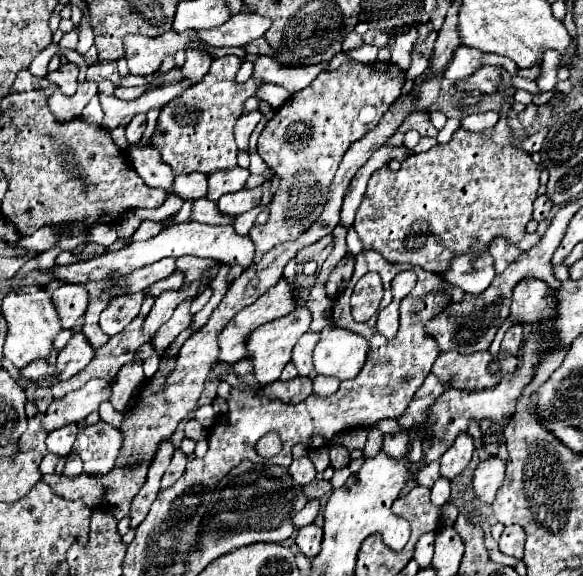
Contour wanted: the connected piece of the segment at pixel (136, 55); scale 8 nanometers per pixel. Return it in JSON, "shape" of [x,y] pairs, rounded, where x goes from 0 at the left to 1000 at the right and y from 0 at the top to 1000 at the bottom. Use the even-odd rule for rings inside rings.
{"shape":[[[340,52],[322,56],[285,56],[281,63],[254,66],[240,59],[216,63],[216,104],[226,128],[254,132],[274,125],[285,97],[298,97],[305,87],[322,87],[329,73],[340,73],[340,87],[364,94],[360,80],[340,69]]]}

